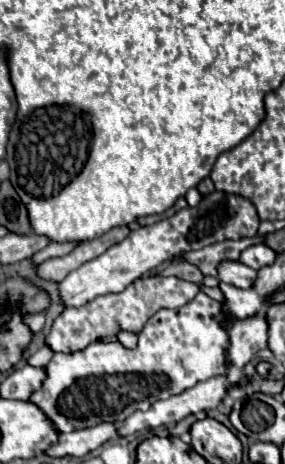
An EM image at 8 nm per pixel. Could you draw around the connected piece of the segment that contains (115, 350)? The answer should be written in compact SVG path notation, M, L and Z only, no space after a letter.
M198 292L194 300L190 300L180 308L174 310L162 308L160 312L156 312L142 328L136 350L124 348L118 340L114 342L94 340L88 348L80 352L54 354L52 360L46 364L46 380L42 388L30 396L30 402L40 406L46 412L46 416L50 416L58 432L82 430L88 426L96 426L102 420L122 424L136 410L148 410L158 400L170 398L172 394L180 394L212 376L226 374L230 370L230 364L226 360L228 350L226 322L230 322L230 314L224 310L224 306L208 298L204 292Z

